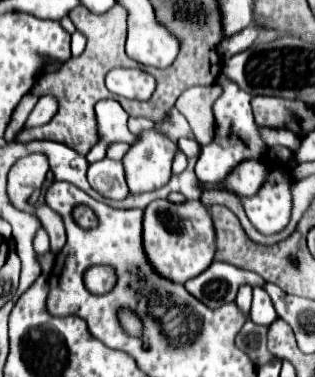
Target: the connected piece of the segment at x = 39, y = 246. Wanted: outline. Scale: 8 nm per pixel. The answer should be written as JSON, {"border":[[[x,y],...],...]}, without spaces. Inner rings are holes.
{"border":[[[40,227],[40,229],[36,231],[36,235],[34,235],[34,243],[32,243],[32,245],[34,245],[34,251],[36,251],[38,255],[50,251],[50,245],[48,245],[48,233],[46,233],[44,227]]]}

